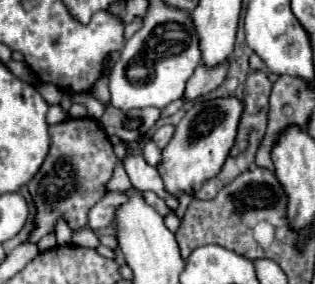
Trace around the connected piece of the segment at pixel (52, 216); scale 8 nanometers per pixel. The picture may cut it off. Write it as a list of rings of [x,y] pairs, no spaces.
[[[83,117],[83,119],[67,119],[67,121],[63,121],[63,123],[57,123],[57,125],[51,125],[49,127],[49,135],[51,135],[51,149],[49,149],[49,155],[47,155],[47,159],[45,159],[45,163],[41,165],[41,169],[37,171],[37,175],[27,183],[29,185],[29,193],[31,193],[31,197],[33,197],[33,203],[37,205],[37,221],[35,221],[35,231],[31,233],[31,241],[33,243],[37,243],[43,235],[47,235],[49,231],[53,231],[55,229],[55,223],[57,223],[57,219],[65,219],[67,223],[69,223],[69,227],[71,229],[81,229],[81,227],[85,227],[87,225],[87,211],[105,195],[105,183],[111,179],[111,175],[113,175],[113,167],[115,167],[115,163],[117,163],[117,157],[115,157],[115,153],[113,153],[113,145],[111,145],[111,141],[109,141],[109,137],[105,135],[105,131],[103,131],[103,135],[101,135],[101,127],[99,127],[99,123],[95,121],[95,119],[91,119],[91,117]]]

